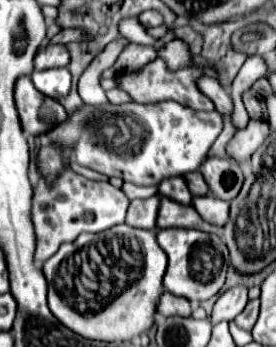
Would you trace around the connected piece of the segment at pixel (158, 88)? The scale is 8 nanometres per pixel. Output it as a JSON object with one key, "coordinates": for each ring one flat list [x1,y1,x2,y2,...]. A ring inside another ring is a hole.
{"coordinates":[[156,59,152,63,148,63,142,71,132,73,132,75,124,75,120,77,120,87,124,91,128,91,128,95,136,101,136,103,160,103,160,101,176,101,182,103,184,107,196,109,196,111,212,111,214,103,198,89,198,79,202,77,202,73,196,67,184,67,178,71,170,71,164,59]]}

